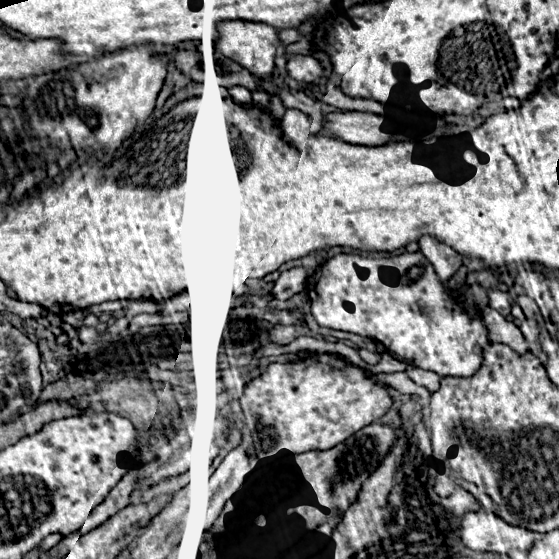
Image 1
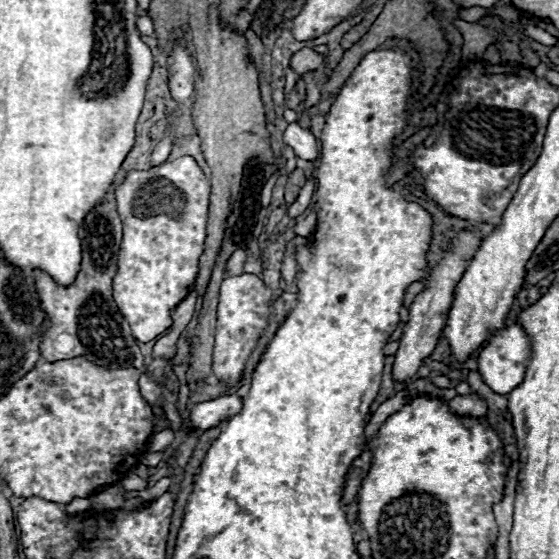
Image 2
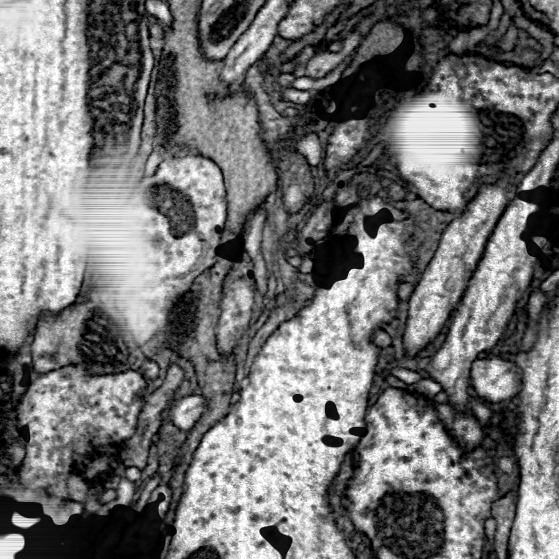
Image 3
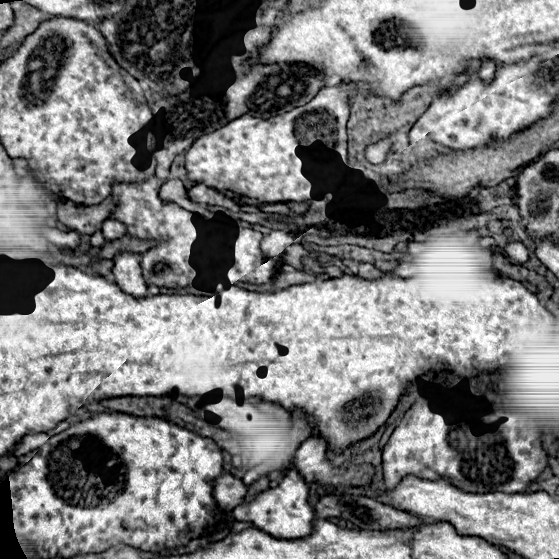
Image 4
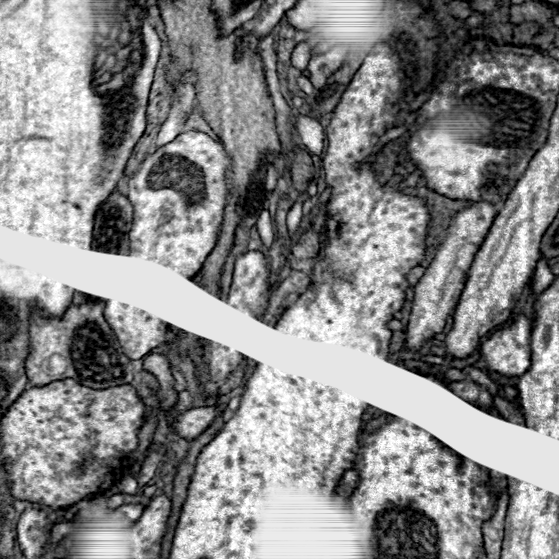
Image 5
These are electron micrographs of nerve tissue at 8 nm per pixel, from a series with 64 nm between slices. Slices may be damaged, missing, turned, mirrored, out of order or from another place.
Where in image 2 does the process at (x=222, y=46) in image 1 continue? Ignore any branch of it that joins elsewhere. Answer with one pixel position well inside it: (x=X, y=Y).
(x=502, y=364)

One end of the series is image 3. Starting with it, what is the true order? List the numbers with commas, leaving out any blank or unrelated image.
3, 5, 2, 4, 1

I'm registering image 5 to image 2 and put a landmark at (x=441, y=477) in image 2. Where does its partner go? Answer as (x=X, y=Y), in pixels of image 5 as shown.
(x=433, y=496)

